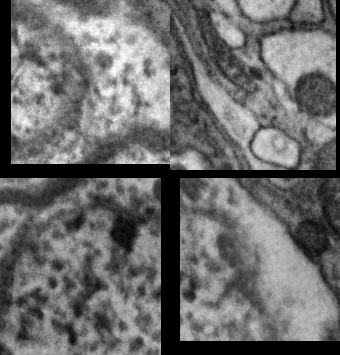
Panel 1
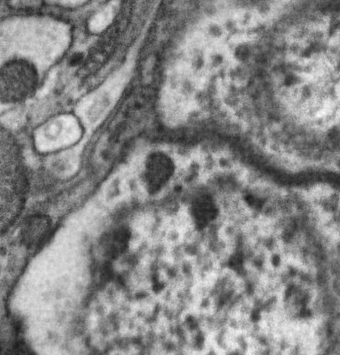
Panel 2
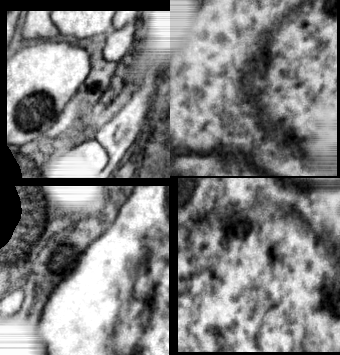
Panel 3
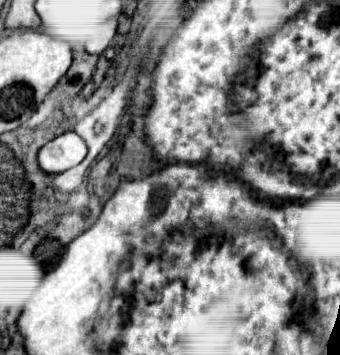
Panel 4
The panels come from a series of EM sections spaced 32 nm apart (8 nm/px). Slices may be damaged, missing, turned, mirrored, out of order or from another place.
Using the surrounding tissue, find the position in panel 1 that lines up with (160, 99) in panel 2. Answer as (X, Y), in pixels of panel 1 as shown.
(172, 113)

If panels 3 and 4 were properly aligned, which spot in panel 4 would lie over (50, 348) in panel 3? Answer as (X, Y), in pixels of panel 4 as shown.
(29, 341)

